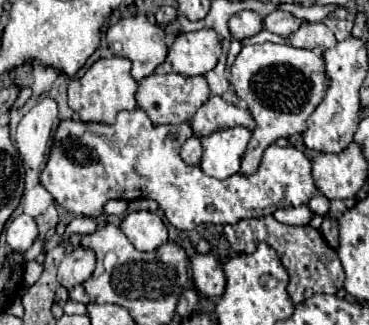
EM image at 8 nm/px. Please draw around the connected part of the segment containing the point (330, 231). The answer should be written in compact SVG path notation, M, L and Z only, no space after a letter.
M325 217L321 227L319 227L321 235L325 237L325 241L329 243L331 249L337 249L339 247L339 233L337 233L337 221L331 219L331 217Z

